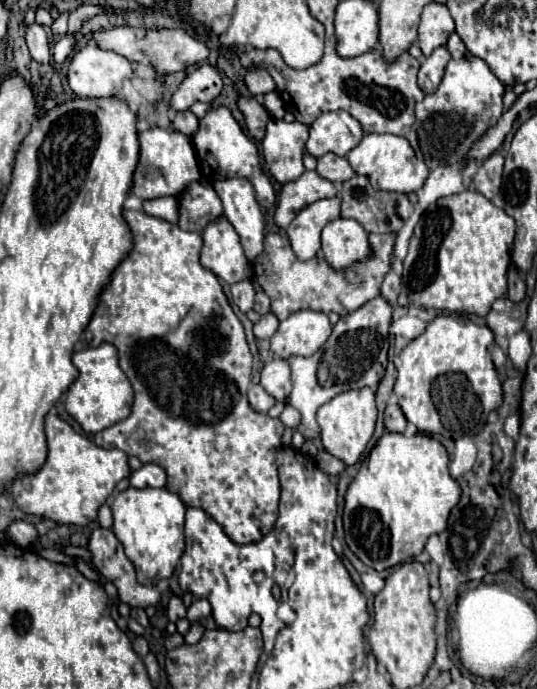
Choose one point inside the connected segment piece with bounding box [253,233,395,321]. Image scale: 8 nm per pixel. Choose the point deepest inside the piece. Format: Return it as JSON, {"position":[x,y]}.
{"position":[293,285]}

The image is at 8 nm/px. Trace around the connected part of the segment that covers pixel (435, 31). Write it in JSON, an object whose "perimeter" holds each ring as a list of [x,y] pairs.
{"perimeter":[[[429,3],[423,13],[421,13],[421,23],[419,23],[419,37],[417,43],[421,47],[421,51],[427,55],[431,55],[437,47],[447,43],[447,37],[455,31],[455,23],[453,17],[449,13],[449,9],[441,3]]]}

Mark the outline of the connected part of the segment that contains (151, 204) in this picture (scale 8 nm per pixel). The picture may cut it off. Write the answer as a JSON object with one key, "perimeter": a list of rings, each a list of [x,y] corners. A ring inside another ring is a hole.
{"perimeter":[[[159,197],[159,199],[151,199],[143,203],[145,211],[153,217],[165,219],[169,223],[177,223],[179,221],[179,201],[175,197]]]}

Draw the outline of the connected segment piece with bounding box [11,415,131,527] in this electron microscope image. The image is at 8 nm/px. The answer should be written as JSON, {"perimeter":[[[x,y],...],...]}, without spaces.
{"perimeter":[[[47,415],[47,459],[35,473],[13,479],[11,495],[17,507],[25,513],[47,517],[59,525],[89,525],[97,519],[99,507],[113,493],[115,485],[129,477],[125,453],[119,449],[101,449],[91,439],[79,435],[67,421],[57,415]]]}

